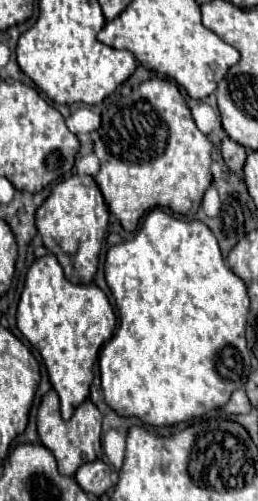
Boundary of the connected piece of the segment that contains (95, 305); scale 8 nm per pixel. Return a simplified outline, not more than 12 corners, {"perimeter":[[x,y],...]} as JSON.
{"perimeter":[[59,260],[31,264],[17,328],[41,352],[63,420],[89,398],[117,318]]}

